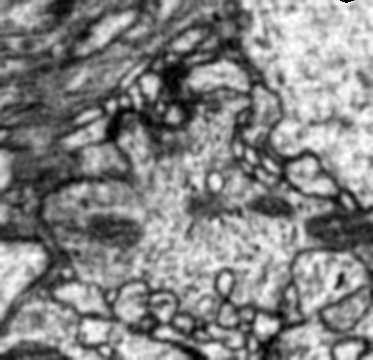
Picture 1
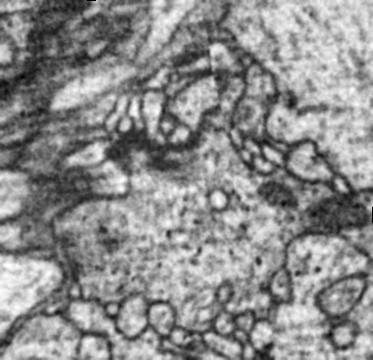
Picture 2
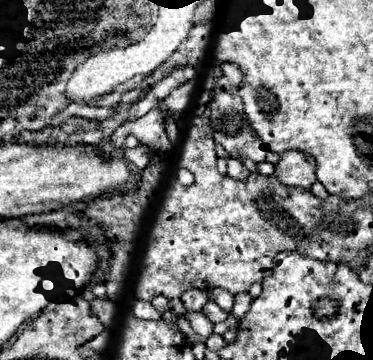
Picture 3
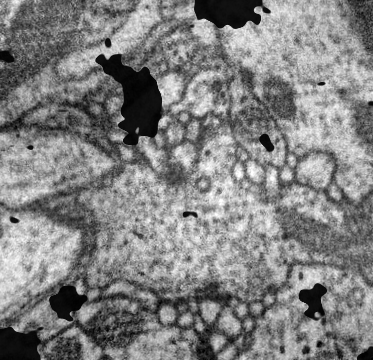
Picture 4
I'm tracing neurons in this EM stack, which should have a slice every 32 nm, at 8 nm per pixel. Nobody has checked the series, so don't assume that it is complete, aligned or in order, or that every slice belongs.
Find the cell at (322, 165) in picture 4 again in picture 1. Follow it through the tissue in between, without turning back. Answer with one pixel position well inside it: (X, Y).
(305, 173)

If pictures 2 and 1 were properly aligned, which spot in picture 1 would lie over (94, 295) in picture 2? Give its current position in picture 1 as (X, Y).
(90, 280)

